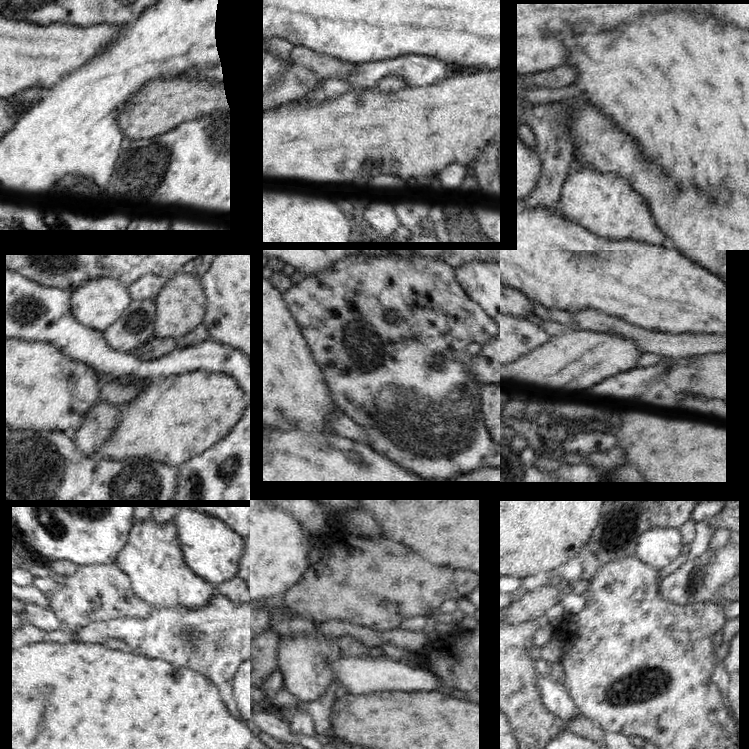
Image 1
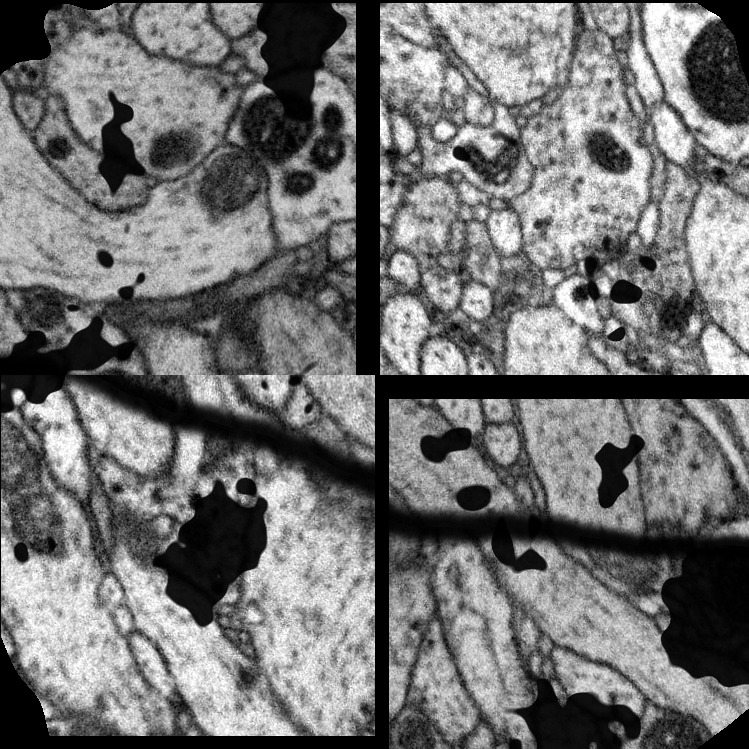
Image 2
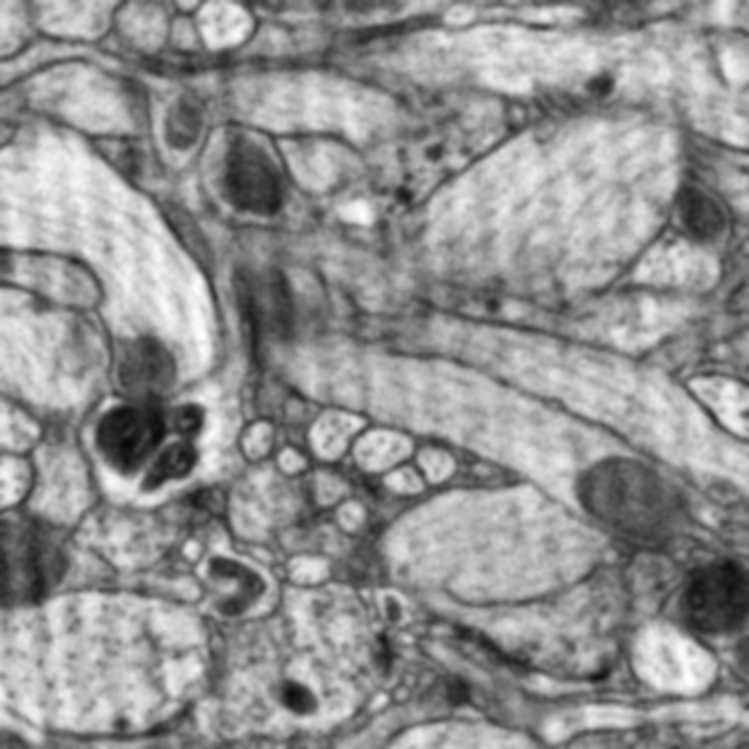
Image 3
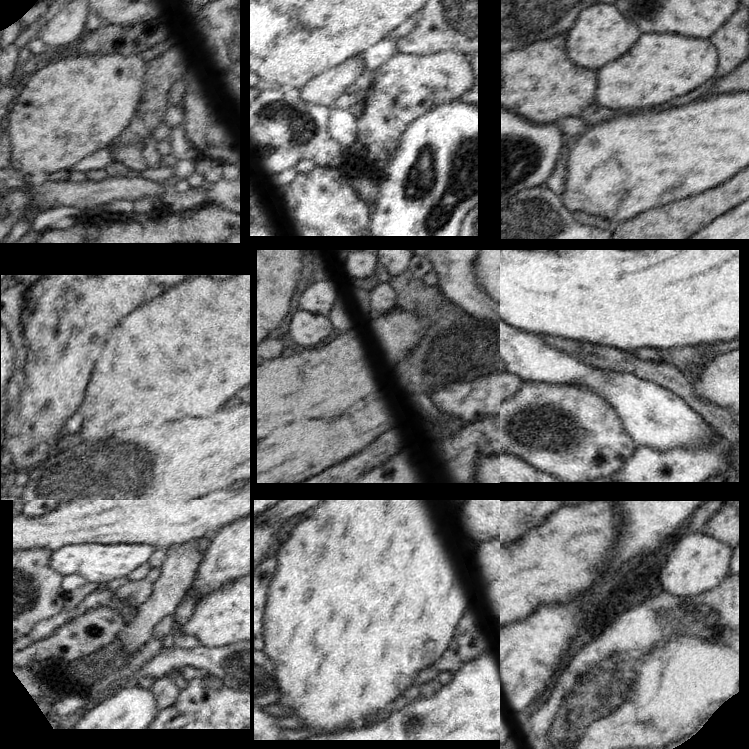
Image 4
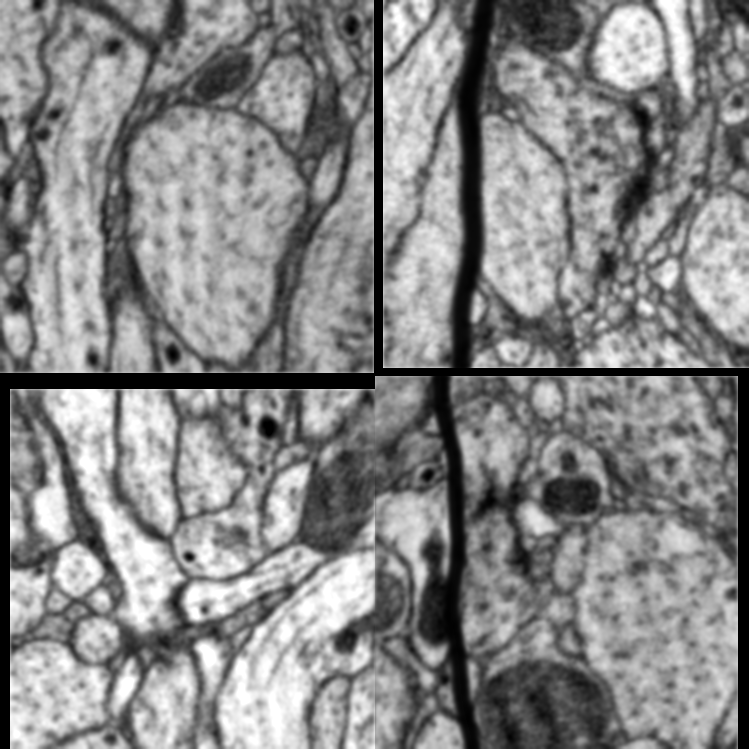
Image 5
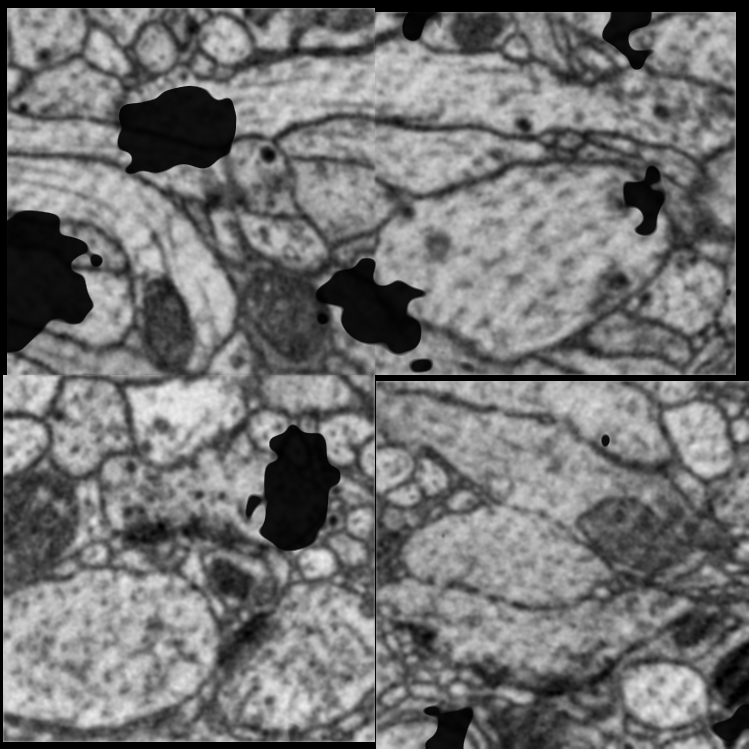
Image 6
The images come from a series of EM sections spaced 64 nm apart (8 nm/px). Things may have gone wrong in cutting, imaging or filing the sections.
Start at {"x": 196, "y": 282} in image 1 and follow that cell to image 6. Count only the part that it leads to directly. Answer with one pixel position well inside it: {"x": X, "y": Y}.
{"x": 156, "y": 52}

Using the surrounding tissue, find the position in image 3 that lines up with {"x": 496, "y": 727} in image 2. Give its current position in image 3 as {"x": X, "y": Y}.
{"x": 729, "y": 295}

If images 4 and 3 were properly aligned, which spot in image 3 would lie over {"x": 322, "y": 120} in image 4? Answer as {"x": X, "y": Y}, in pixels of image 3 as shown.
{"x": 202, "y": 566}

